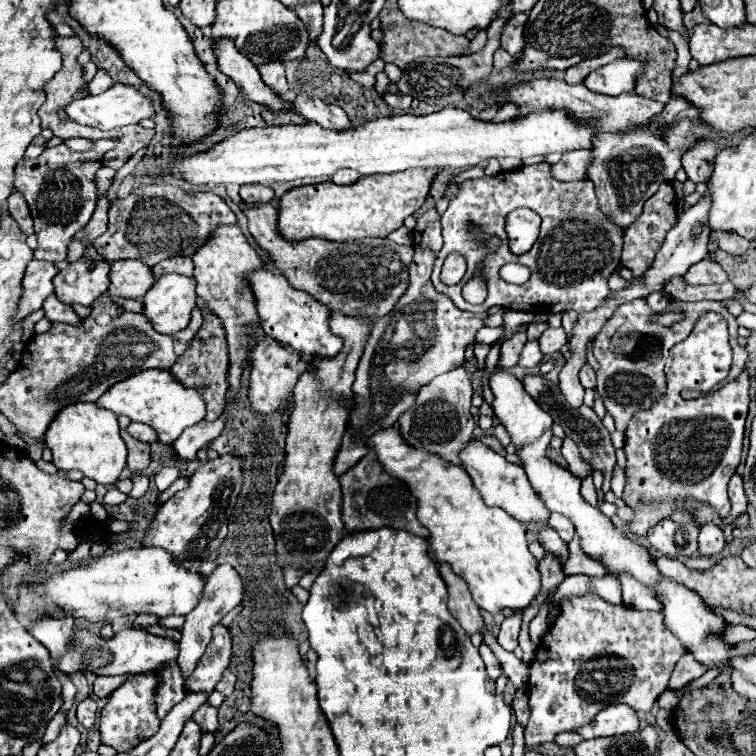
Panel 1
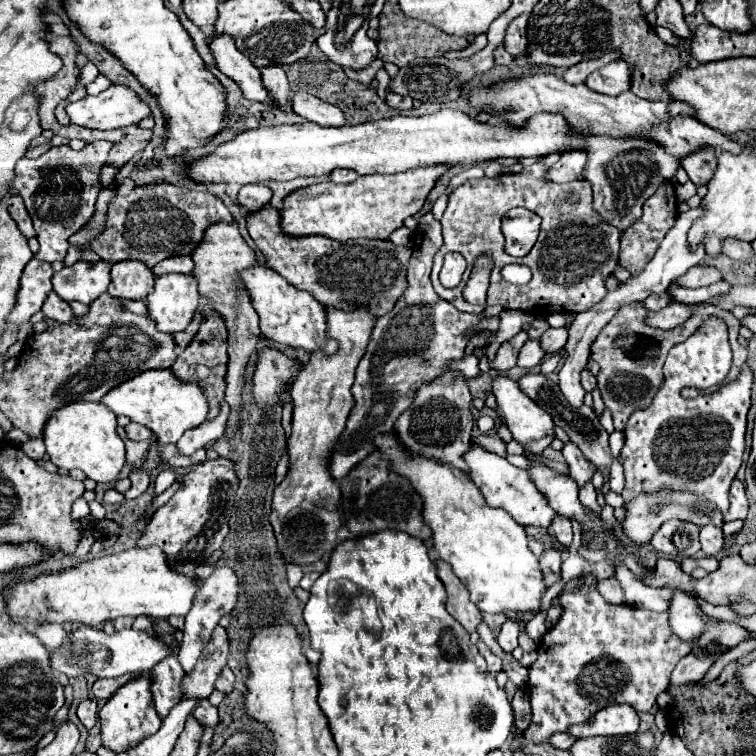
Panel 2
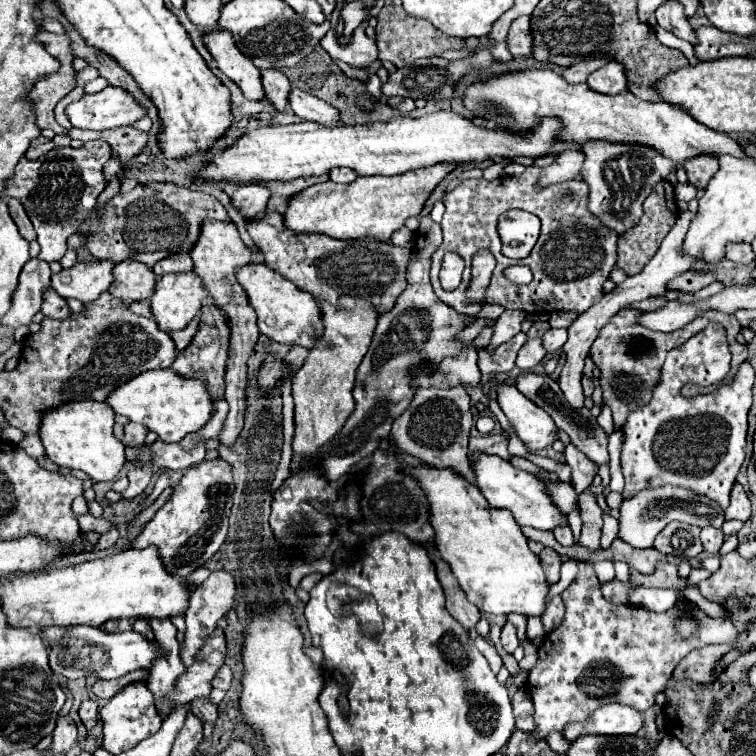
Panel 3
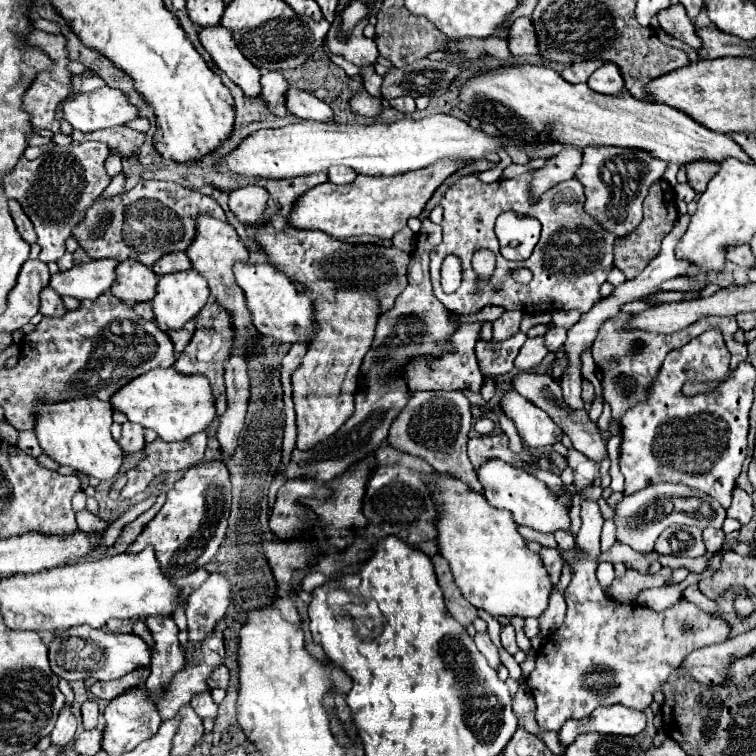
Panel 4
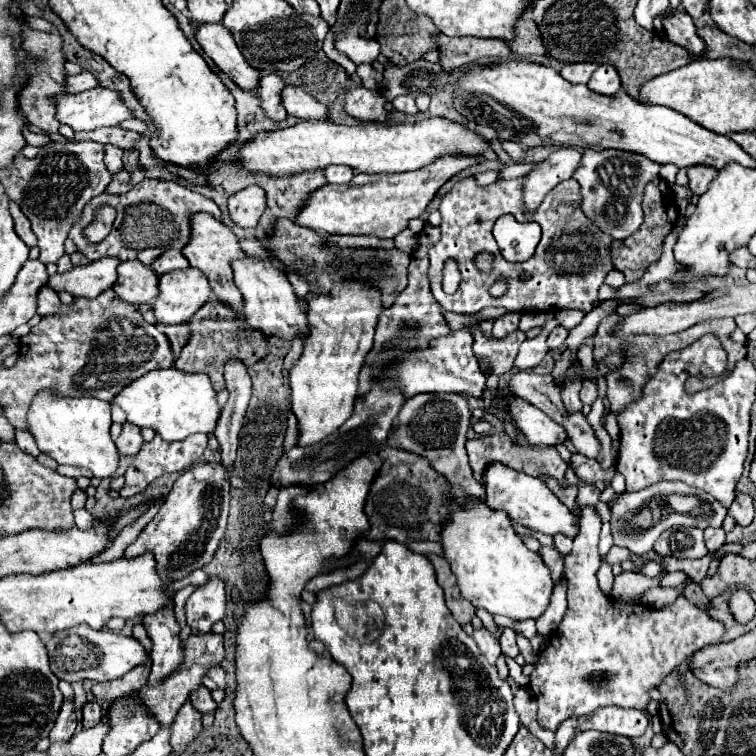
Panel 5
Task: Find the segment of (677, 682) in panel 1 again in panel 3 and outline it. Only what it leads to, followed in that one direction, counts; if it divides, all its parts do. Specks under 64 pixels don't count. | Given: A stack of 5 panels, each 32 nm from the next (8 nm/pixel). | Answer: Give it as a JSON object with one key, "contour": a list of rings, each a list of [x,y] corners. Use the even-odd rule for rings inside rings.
{"contour":[[[704,646],[698,650],[692,650],[686,658],[680,660],[680,664],[674,670],[674,680],[692,680],[692,682],[712,682],[712,668],[716,662],[730,652],[732,646]]]}

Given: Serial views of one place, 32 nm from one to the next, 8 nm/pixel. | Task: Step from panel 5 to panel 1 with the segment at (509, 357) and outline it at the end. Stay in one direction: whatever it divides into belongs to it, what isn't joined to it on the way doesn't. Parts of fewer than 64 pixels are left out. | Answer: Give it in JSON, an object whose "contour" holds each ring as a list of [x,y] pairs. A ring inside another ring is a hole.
{"contour":[[[520,332],[520,334],[516,334],[516,336],[512,336],[512,338],[508,338],[508,340],[502,342],[500,360],[504,360],[506,368],[512,368],[518,362],[524,344],[526,344],[526,334],[524,332]]]}

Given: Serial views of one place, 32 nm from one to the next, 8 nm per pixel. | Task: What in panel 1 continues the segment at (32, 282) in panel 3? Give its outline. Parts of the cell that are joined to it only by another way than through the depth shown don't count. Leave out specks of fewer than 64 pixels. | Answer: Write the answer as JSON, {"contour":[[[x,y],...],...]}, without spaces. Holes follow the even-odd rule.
{"contour":[[[32,260],[26,268],[26,276],[24,276],[24,296],[20,300],[20,308],[16,314],[16,320],[24,320],[28,314],[32,314],[34,310],[42,308],[42,302],[54,292],[54,276],[58,274],[56,264],[52,262],[40,262],[40,260]]]}

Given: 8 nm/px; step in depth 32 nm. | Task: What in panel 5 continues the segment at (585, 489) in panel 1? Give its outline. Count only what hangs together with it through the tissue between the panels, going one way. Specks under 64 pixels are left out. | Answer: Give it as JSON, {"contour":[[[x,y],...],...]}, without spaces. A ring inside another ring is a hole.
{"contour":[[[582,506],[580,532],[574,538],[572,552],[564,558],[564,572],[568,576],[568,610],[556,634],[550,636],[550,640],[538,654],[536,668],[530,674],[530,690],[534,692],[534,698],[538,702],[538,724],[552,732],[566,718],[590,716],[598,706],[614,704],[622,708],[646,710],[648,702],[652,700],[650,690],[658,688],[660,680],[666,680],[666,676],[676,670],[692,652],[724,640],[724,624],[712,620],[704,610],[688,602],[684,596],[662,610],[654,610],[644,604],[622,604],[606,596],[596,580],[596,572],[600,566],[600,528],[602,520],[596,512],[596,506]]]}

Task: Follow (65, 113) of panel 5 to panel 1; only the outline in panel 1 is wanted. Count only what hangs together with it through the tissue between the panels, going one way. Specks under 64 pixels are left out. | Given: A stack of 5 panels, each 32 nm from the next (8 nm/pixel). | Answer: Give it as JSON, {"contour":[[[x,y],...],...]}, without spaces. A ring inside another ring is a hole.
{"contour":[[[114,84],[110,90],[98,94],[98,96],[84,96],[80,100],[74,100],[68,106],[68,116],[76,120],[78,124],[94,126],[100,130],[112,130],[128,124],[138,124],[144,118],[154,118],[154,104],[148,96],[138,92],[136,88],[128,84]]]}

